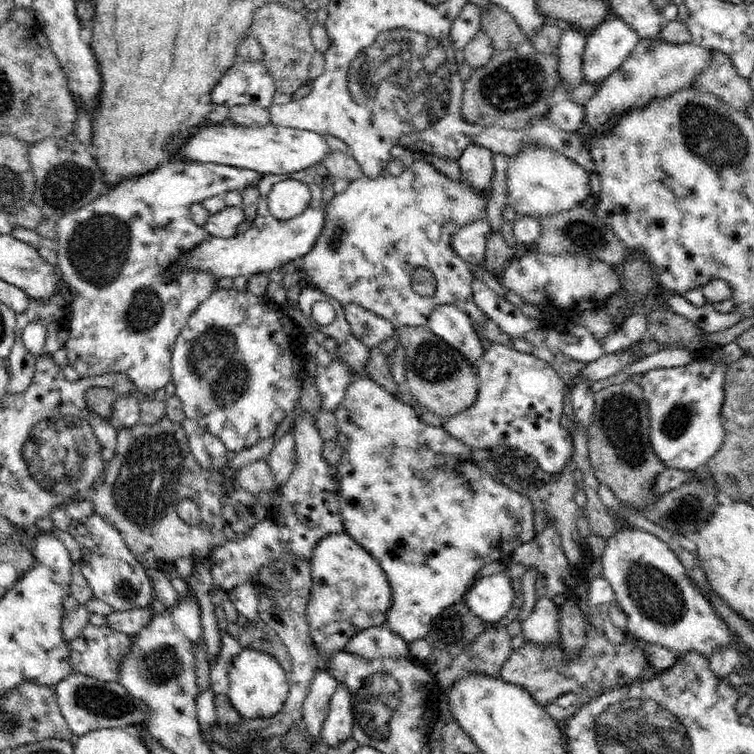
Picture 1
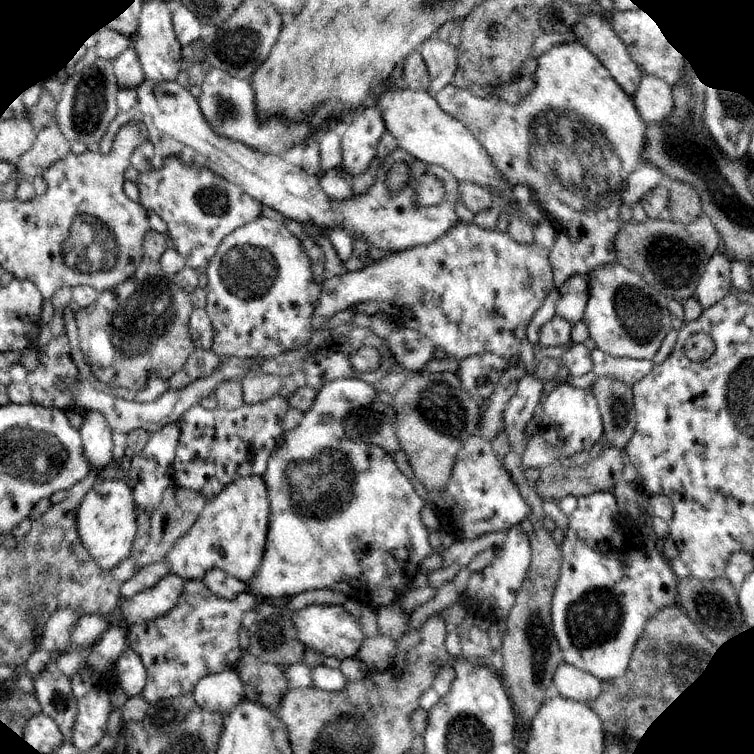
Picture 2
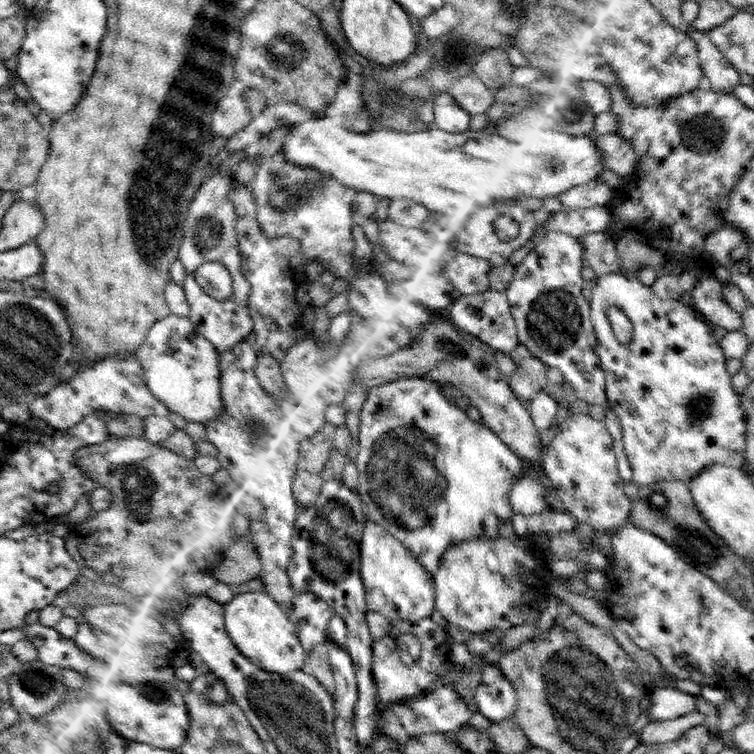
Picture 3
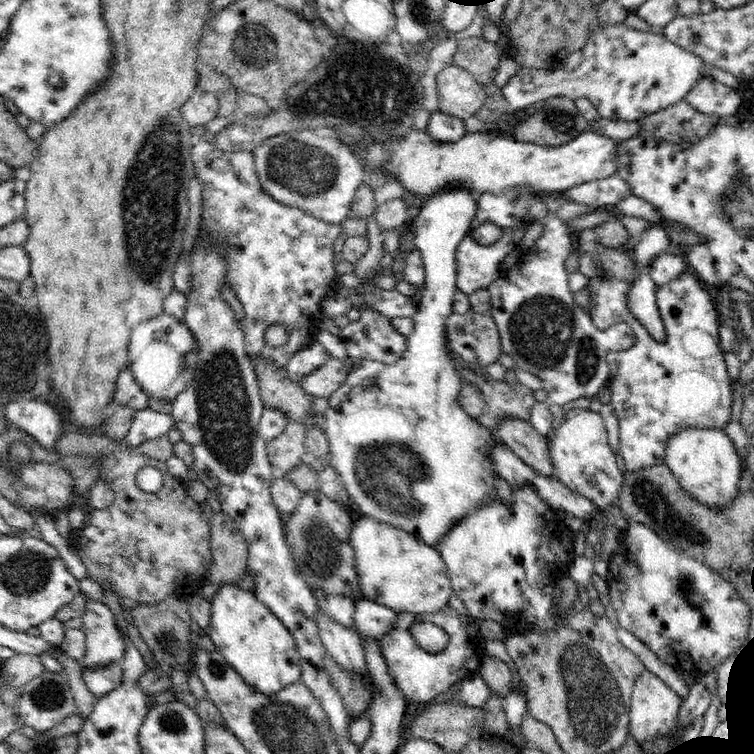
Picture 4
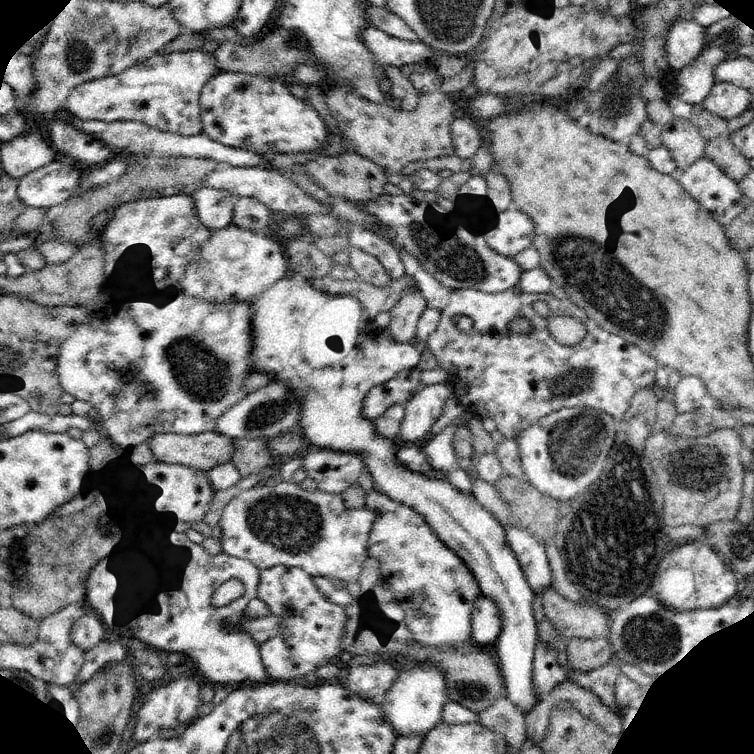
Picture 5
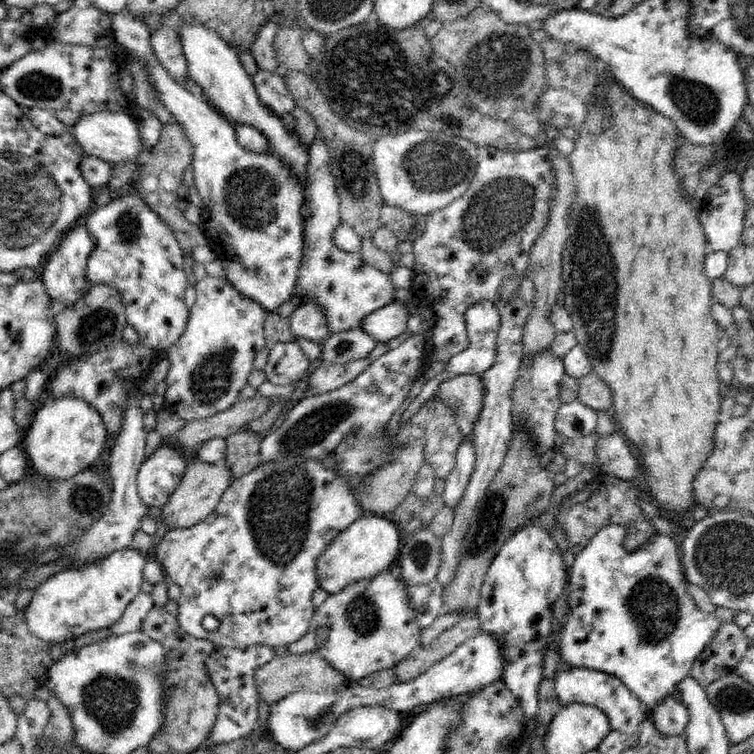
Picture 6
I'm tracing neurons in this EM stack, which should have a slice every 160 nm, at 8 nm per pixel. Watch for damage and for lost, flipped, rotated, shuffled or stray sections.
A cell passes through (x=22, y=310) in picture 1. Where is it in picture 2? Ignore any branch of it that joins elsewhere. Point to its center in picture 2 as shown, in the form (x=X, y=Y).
(x=129, y=73)

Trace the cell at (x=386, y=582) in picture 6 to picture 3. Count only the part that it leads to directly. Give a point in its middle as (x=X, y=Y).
(x=394, y=681)

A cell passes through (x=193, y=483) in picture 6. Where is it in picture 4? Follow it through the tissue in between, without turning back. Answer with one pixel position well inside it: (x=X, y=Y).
(x=522, y=438)

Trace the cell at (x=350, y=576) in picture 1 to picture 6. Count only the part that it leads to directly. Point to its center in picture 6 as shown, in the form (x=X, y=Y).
(x=370, y=545)

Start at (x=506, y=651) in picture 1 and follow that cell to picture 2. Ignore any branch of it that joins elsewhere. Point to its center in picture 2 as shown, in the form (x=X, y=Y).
(x=266, y=684)

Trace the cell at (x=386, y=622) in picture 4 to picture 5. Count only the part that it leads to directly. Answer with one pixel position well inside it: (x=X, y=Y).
(x=213, y=206)

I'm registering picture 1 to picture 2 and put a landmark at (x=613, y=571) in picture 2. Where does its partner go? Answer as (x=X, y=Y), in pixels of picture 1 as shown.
(x=678, y=371)

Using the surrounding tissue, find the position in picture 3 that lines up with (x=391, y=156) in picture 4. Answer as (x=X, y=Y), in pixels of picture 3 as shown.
(x=401, y=165)

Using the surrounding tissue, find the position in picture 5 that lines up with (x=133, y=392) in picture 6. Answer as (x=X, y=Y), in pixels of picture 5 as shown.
(x=209, y=561)

